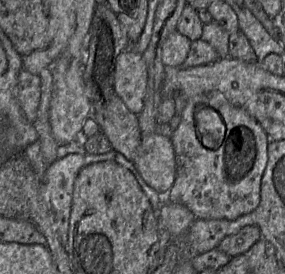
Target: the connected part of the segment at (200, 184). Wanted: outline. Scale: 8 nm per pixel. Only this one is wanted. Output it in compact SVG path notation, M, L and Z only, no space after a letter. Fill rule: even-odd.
M211 92L207 93L205 95L207 99L216 99L218 100L220 106L218 108L210 107L214 110L216 110L219 115L222 117L222 120L224 121L225 126L225 132L223 135L223 138L221 138L221 135L205 135L199 128L198 122L195 120L195 104L194 103L188 103L184 109L182 110L180 117L180 123L176 130L173 131L173 133L170 135L170 139L172 141L174 151L175 151L175 163L176 163L176 176L173 182L173 186L168 191L168 193L165 196L165 199L174 203L179 203L184 206L186 206L195 216L196 219L229 219L233 220L236 219L242 215L251 213L254 211L260 202L260 188L261 188L261 179L263 176L263 173L265 171L267 161L268 161L268 144L269 144L269 137L266 133L266 131L263 129L263 127L260 125L260 123L254 119L249 113L247 113L244 109L235 106L231 104L223 94L220 92Z

